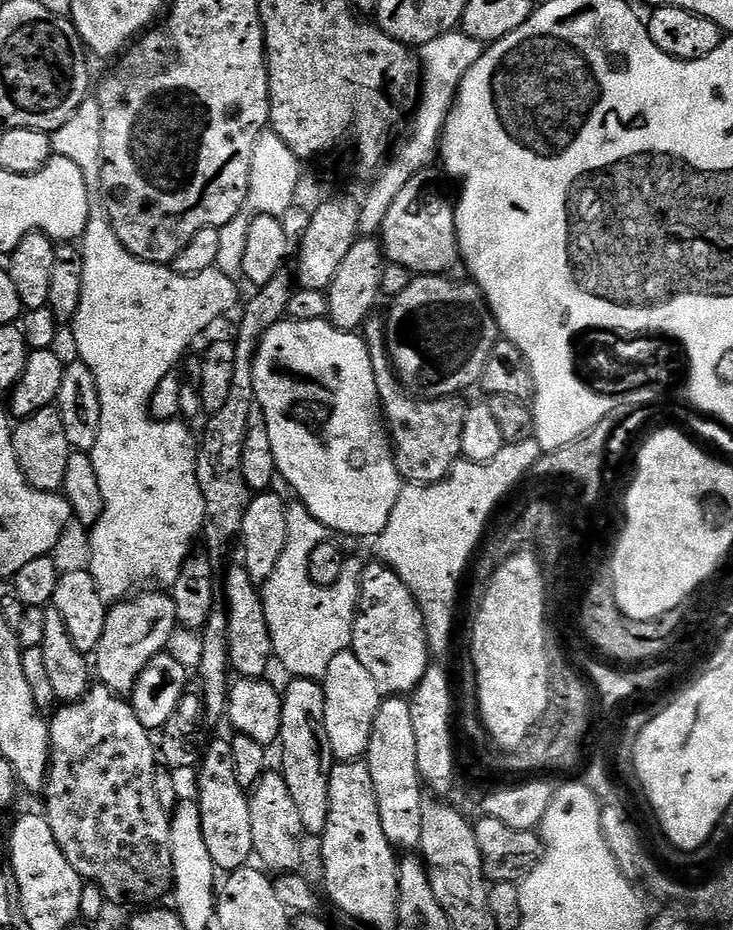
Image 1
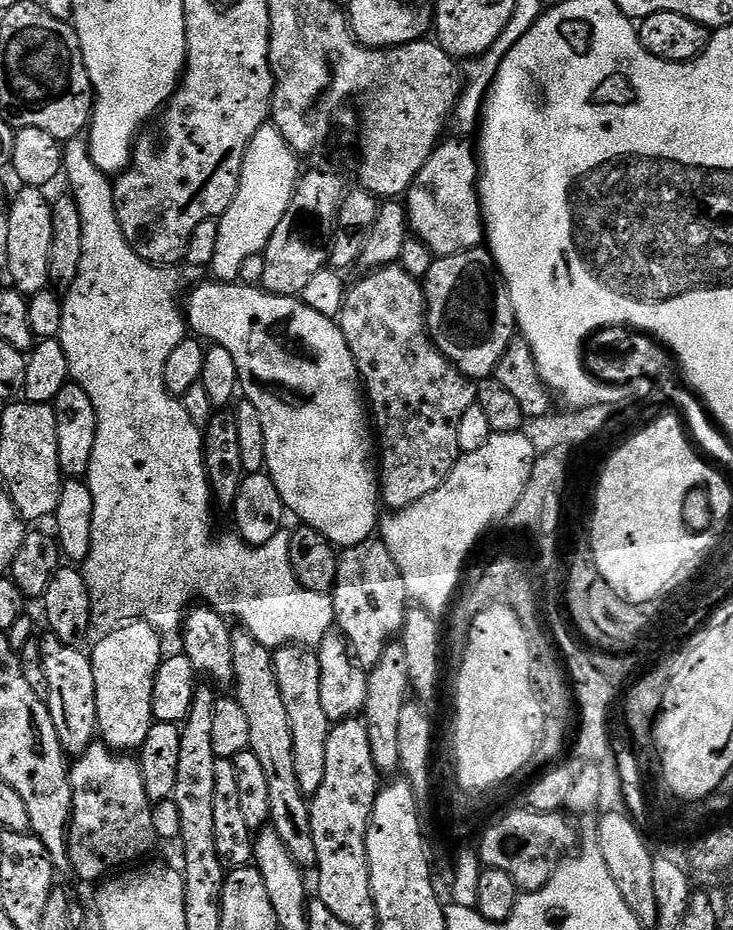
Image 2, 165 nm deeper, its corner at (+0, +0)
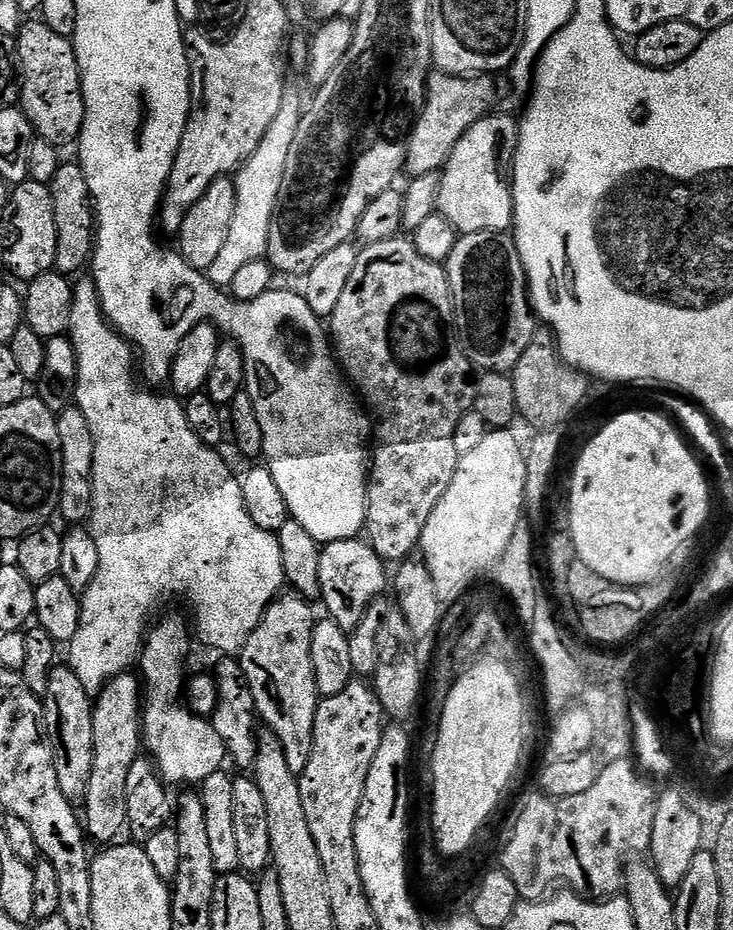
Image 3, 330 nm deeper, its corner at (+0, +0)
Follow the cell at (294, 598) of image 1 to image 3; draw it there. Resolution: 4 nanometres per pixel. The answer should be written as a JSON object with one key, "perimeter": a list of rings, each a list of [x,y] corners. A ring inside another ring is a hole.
{"perimeter":[[[92,278],[79,280],[75,281],[72,289],[74,306],[70,314],[68,332],[78,358],[74,404],[75,407],[82,410],[82,414],[86,414],[86,422],[90,422],[90,430],[94,438],[94,474],[92,475],[94,498],[92,499],[90,531],[98,546],[98,574],[94,574],[90,586],[83,589],[80,596],[80,625],[78,626],[78,634],[74,634],[74,638],[67,645],[68,660],[66,660],[66,664],[67,667],[74,670],[74,674],[78,674],[78,680],[82,682],[82,686],[88,695],[95,698],[100,695],[101,690],[104,689],[109,680],[129,671],[139,661],[140,653],[144,651],[144,642],[150,621],[157,615],[156,607],[166,603],[171,596],[188,596],[193,610],[196,611],[196,620],[194,616],[195,627],[196,624],[200,627],[200,636],[210,647],[224,652],[220,654],[238,654],[246,646],[250,634],[258,626],[265,610],[270,607],[273,600],[281,595],[286,581],[284,579],[284,567],[282,566],[282,550],[278,546],[278,538],[275,532],[259,530],[223,532],[220,529],[220,504],[226,503],[228,496],[239,497],[240,480],[238,476],[232,473],[231,466],[219,456],[221,453],[217,449],[210,447],[209,444],[203,444],[198,438],[198,434],[194,434],[184,404],[175,395],[159,396],[156,392],[136,392],[136,368],[132,365],[132,356],[134,360],[133,345],[129,344],[112,327],[108,317],[104,315],[100,307],[100,295],[96,292],[95,280]]]}

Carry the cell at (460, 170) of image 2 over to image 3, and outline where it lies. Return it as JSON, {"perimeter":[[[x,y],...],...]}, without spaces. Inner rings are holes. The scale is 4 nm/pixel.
{"perimeter":[[[483,116],[454,146],[440,172],[440,193],[436,207],[455,226],[457,233],[506,232],[513,227],[516,207],[512,201],[512,181],[500,165],[500,147],[515,149],[518,124],[508,116]]]}

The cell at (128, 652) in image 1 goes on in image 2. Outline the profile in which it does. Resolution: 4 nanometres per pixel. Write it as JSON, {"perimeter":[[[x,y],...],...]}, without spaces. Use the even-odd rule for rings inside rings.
{"perimeter":[[[136,620],[103,636],[106,637],[90,648],[98,736],[112,751],[132,754],[145,747],[154,732],[154,678],[166,658],[164,644],[160,641],[162,633],[144,620]]]}

